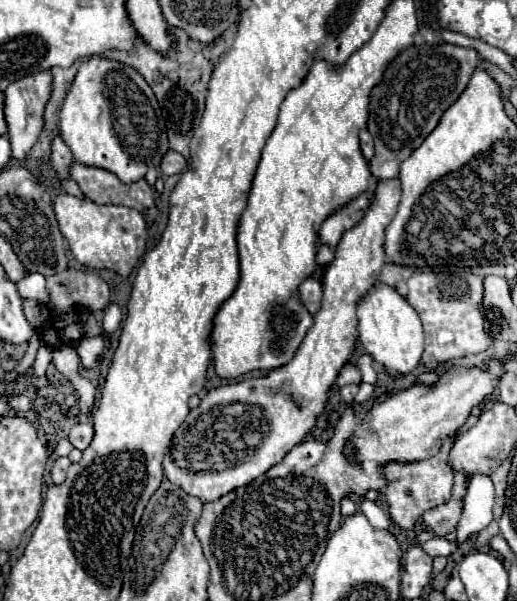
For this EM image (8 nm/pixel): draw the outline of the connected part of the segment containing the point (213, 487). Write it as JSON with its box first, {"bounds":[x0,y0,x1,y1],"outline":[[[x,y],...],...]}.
{"bounds":[163,178,399,502],"outline":[[[399,178],[377,182],[365,216],[343,232],[335,248],[335,260],[327,266],[323,276],[321,310],[313,316],[313,326],[293,360],[265,378],[249,378],[209,390],[173,436],[163,460],[165,478],[173,480],[173,484],[181,484],[185,492],[203,502],[215,502],[223,494],[265,474],[271,466],[279,464],[293,446],[303,442],[317,420],[315,416],[323,412],[333,380],[353,354],[357,338],[357,302],[379,280],[385,264],[385,228],[397,212],[399,198]]]}

